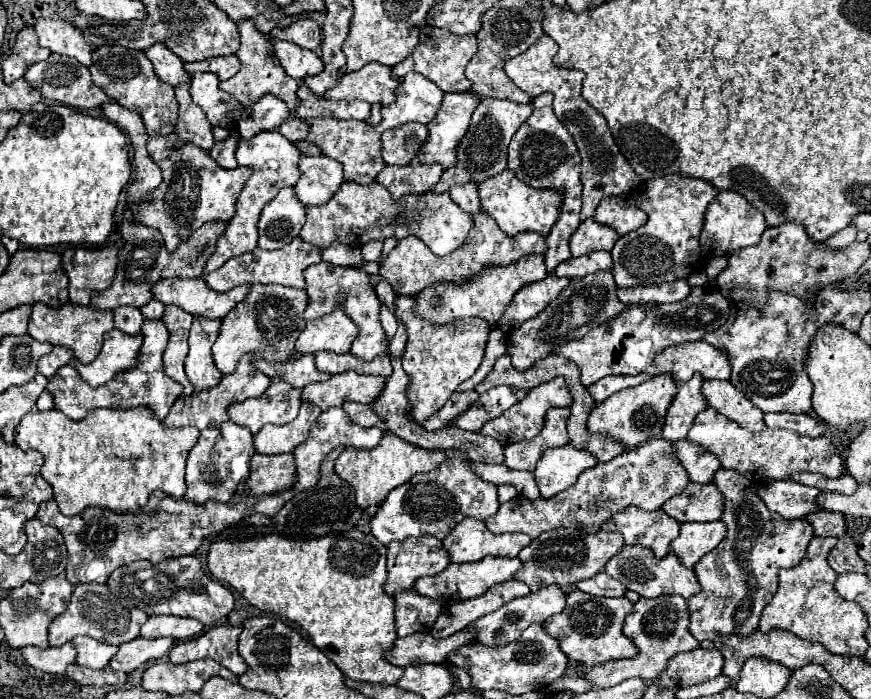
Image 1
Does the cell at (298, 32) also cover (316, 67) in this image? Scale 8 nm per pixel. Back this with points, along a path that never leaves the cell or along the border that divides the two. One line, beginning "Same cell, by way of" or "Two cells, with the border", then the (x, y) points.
Two cells, with the border (270, 38), (285, 40), (297, 44), (302, 48), (307, 48), (308, 50), (316, 51)

